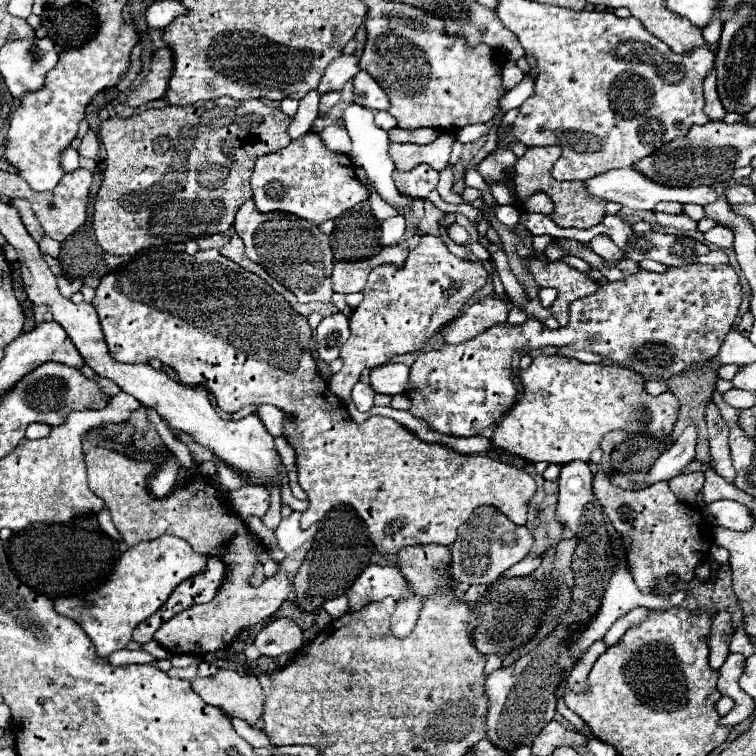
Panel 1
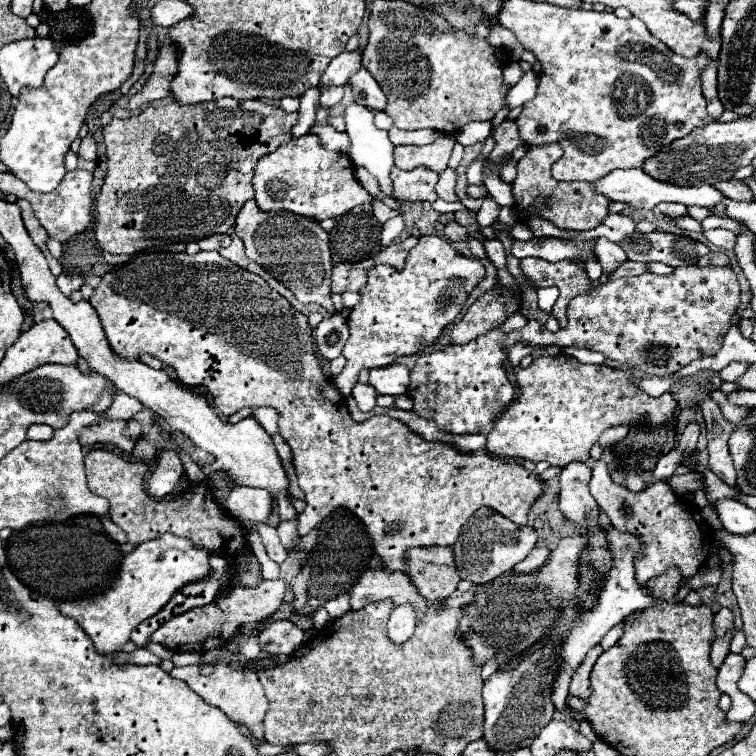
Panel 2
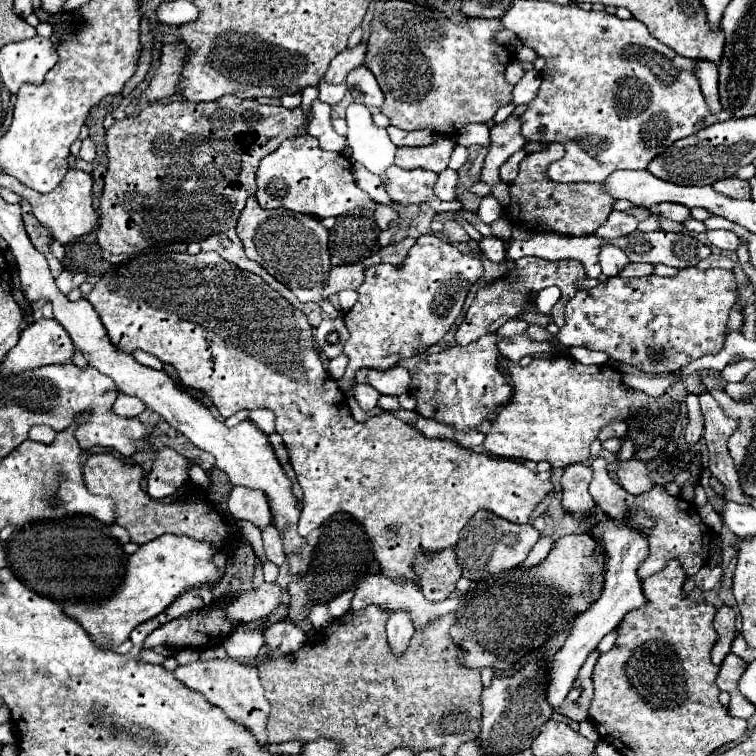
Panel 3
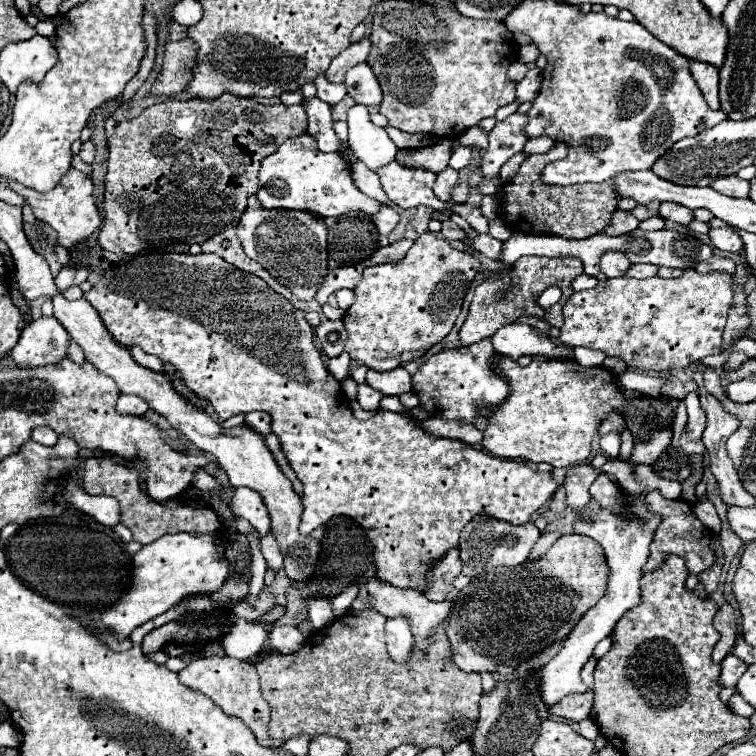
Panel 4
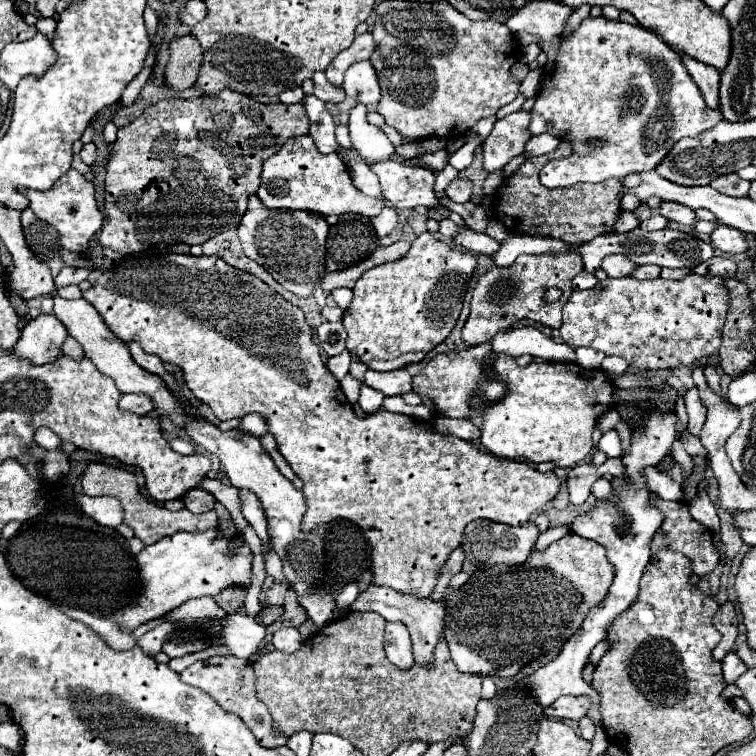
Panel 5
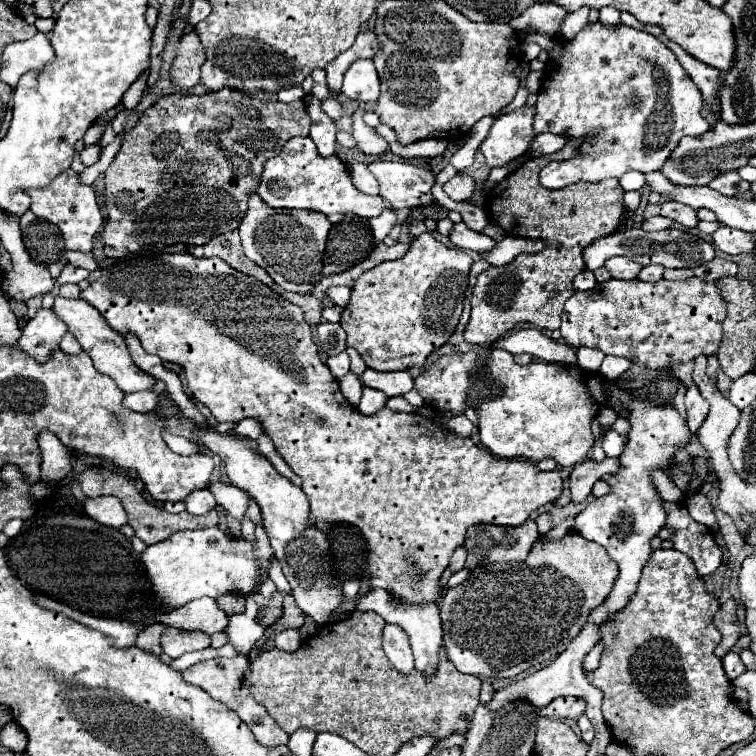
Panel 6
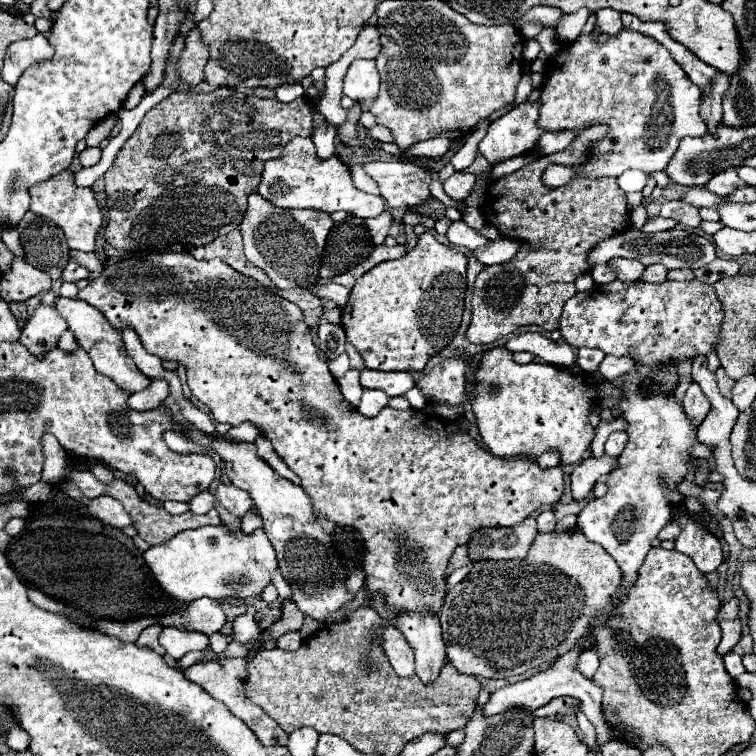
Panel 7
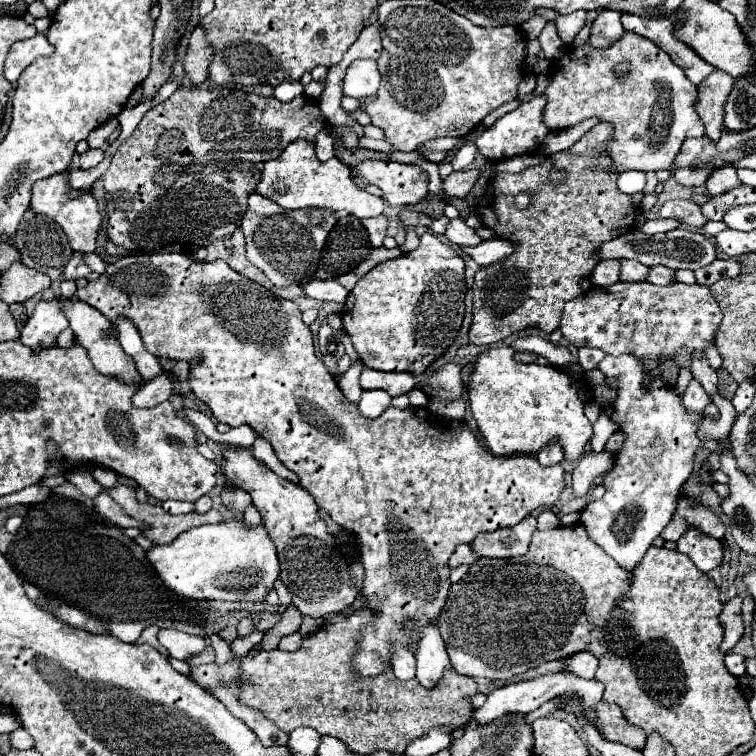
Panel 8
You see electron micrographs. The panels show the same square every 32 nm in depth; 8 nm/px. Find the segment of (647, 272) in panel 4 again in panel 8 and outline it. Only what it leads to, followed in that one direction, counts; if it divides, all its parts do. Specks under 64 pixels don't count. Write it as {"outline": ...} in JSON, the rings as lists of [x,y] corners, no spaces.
{"outline":[[[654,266],[654,268],[650,268],[648,282],[658,284],[658,286],[674,284],[674,282],[678,282],[678,280],[676,280],[676,270],[668,270],[668,268],[664,268],[664,266]]]}

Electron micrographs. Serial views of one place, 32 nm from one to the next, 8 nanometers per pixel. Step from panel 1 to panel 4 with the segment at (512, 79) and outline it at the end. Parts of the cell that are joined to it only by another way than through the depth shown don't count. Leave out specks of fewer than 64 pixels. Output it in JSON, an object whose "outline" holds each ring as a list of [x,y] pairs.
{"outline":[[[514,62],[514,64],[510,64],[510,68],[508,68],[508,76],[510,76],[512,82],[520,82],[520,80],[526,76],[526,72],[528,72],[528,68],[526,68],[526,64],[522,64],[522,62]]]}

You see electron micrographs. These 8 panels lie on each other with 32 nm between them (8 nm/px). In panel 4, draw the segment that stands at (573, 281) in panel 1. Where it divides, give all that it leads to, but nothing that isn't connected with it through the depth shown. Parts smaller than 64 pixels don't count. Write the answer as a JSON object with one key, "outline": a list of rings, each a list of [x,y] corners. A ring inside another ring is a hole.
{"outline":[[[522,256],[510,268],[484,276],[482,284],[478,284],[476,290],[474,290],[474,298],[470,302],[470,314],[468,314],[462,330],[460,330],[460,342],[464,346],[468,346],[468,344],[476,344],[484,338],[492,338],[500,326],[512,324],[520,316],[536,316],[536,318],[546,320],[550,326],[560,328],[564,324],[562,308],[574,292],[572,290],[572,280],[582,272],[584,270],[582,270],[582,260],[580,258],[572,258],[572,256],[562,256],[562,258]],[[548,286],[558,286],[564,294],[554,306],[544,310],[544,308],[540,308],[538,298]]]}

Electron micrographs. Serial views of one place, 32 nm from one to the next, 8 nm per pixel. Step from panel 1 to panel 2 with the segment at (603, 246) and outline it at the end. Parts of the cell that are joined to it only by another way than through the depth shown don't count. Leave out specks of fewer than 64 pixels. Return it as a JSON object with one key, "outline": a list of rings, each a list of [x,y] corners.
{"outline":[[[606,238],[596,240],[596,256],[598,256],[600,264],[602,264],[604,274],[614,272],[620,264],[624,264],[628,260],[626,252],[618,244],[614,244],[614,242],[606,240]]]}

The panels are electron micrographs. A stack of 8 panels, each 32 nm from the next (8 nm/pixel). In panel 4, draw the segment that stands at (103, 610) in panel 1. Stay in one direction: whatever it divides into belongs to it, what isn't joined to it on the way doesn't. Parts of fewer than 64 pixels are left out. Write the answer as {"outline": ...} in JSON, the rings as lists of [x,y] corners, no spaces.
{"outline":[[[186,532],[174,536],[166,534],[156,542],[142,546],[142,550],[134,554],[134,572],[130,590],[126,590],[122,598],[108,610],[104,610],[98,616],[94,614],[94,618],[104,620],[118,638],[126,638],[136,626],[168,612],[182,600],[190,596],[218,592],[230,576],[240,578],[250,562],[250,558],[238,556],[236,566],[232,566],[232,562],[224,556],[224,550],[226,550],[224,542],[216,540],[216,536],[212,534],[194,536]]]}

